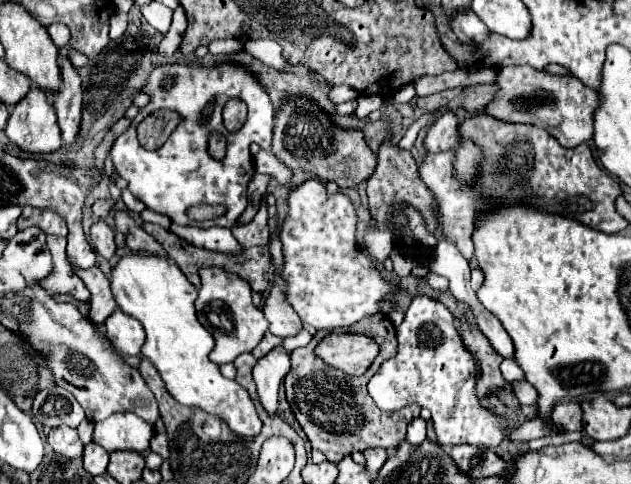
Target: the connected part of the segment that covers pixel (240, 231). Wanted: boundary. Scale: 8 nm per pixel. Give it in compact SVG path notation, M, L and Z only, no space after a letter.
M261 203L257 215L253 217L253 221L249 225L233 225L233 237L243 245L243 247L251 247L251 245L267 245L269 243L269 213L267 213L267 205Z

